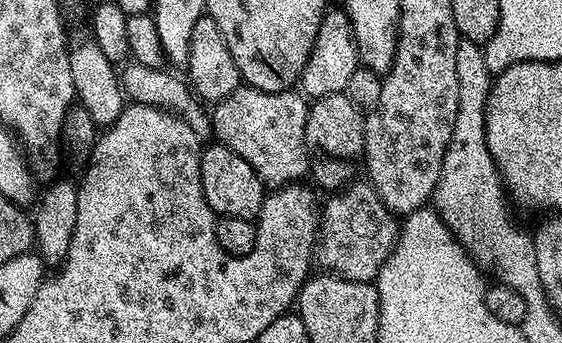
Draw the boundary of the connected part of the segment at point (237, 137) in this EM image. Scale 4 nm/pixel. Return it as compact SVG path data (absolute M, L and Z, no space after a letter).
M241 86L215 101L211 109L212 136L254 166L254 174L269 189L303 181L309 175L306 118L309 101L299 91L263 92Z

